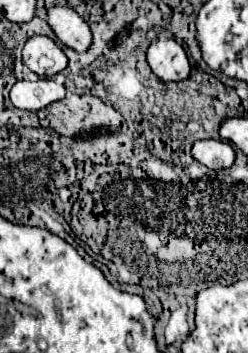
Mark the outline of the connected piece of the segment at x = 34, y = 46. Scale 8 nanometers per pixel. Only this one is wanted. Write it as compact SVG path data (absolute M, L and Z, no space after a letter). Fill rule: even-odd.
M36 35L26 41L22 49L22 61L32 73L40 77L52 77L68 65L68 57L64 55L64 51L44 35Z

